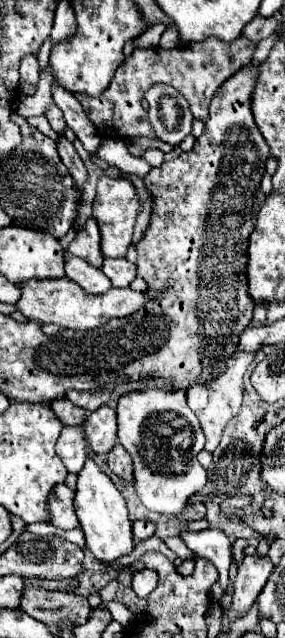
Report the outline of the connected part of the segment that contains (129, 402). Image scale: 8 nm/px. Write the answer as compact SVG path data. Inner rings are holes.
M144 389L130 391L118 399L118 441L130 453L134 461L134 487L146 509L166 515L180 515L188 499L206 485L206 469L196 461L196 455L204 449L204 433L198 417L186 403L186 391L182 389Z

